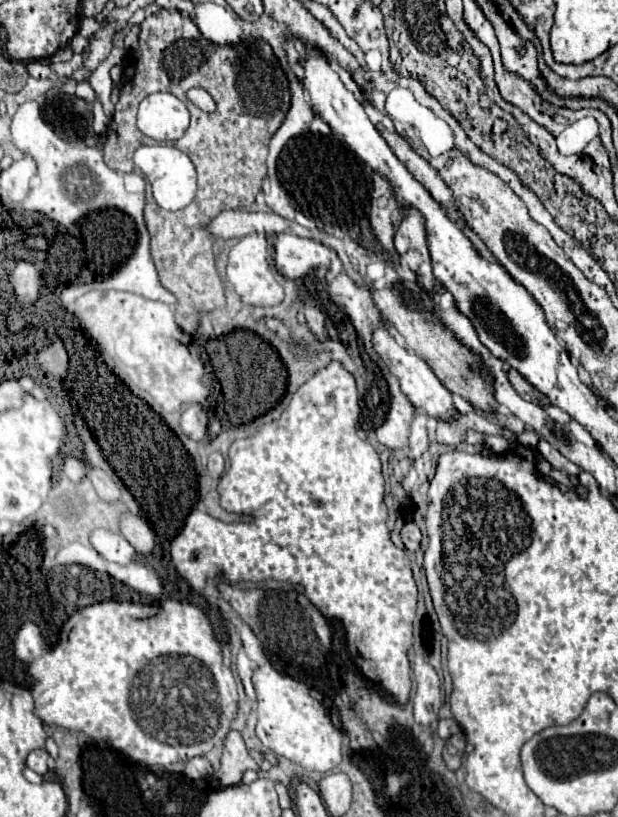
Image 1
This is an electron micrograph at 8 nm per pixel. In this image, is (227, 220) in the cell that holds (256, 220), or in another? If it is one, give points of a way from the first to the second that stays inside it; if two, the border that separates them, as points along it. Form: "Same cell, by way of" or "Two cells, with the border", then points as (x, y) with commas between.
Same cell, by way of (241, 223)

